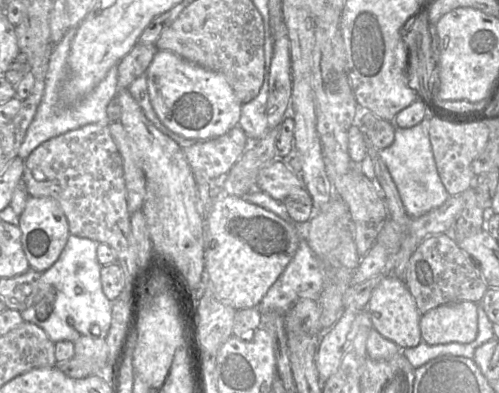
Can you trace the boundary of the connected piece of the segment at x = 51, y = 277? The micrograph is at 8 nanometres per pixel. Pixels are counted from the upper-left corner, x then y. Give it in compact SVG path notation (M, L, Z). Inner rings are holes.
M70 234L58 260L38 279L38 293L33 299L33 305L20 312L25 322L43 329L54 343L64 341L65 338L78 340L81 335L93 336L91 333L93 324L97 324L100 328L100 335L96 337L106 338L108 334L112 318L112 301L102 290L102 265L97 259L98 244L89 238ZM50 286L54 286L56 290L53 309L50 315L41 321L36 316L34 304L37 304L47 294Z

